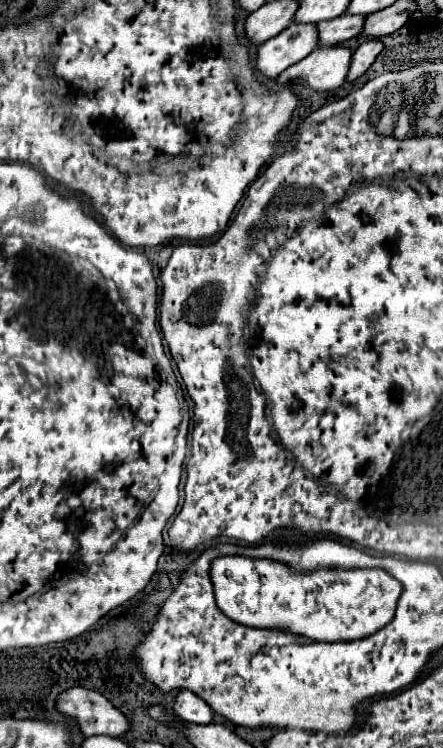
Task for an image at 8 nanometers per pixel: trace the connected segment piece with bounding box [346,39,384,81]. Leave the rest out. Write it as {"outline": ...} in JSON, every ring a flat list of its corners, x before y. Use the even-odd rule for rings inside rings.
{"outline":[[368,39,364,41,354,53,352,53,352,61,350,61,350,69,348,69,348,77,346,81,354,81,358,79,362,73,366,73,366,69,374,63,376,55,382,49,382,41,380,39]]}

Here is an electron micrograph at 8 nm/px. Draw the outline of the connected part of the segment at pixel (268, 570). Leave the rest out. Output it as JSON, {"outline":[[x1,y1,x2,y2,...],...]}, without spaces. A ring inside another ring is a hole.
{"outline":[[220,557,212,563,216,603,232,621,286,631,322,643,356,641,370,637,388,625,396,611,402,585,380,569,320,569,316,573,292,573,278,561,248,557]]}

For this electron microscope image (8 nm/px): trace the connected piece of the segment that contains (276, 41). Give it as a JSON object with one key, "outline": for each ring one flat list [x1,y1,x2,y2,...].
{"outline":[[288,25,280,35,258,47,256,71,266,79,278,77,284,69,316,49,316,25]]}

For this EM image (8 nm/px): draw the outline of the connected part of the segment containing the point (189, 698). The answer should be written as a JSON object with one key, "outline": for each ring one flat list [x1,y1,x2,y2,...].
{"outline":[[182,689,176,697,174,703,174,713,188,723,200,723,200,725,208,725,212,721,212,709,208,707,206,701,202,701,200,697,196,697,192,691]]}

